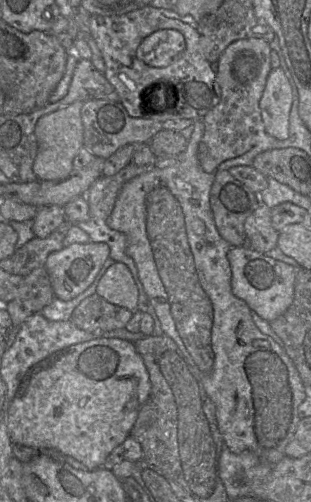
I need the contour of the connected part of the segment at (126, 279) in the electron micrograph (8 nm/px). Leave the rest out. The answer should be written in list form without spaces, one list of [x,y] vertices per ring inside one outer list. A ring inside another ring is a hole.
[[[123,263],[113,264],[97,285],[96,294],[109,303],[138,310],[139,290],[129,268]]]

